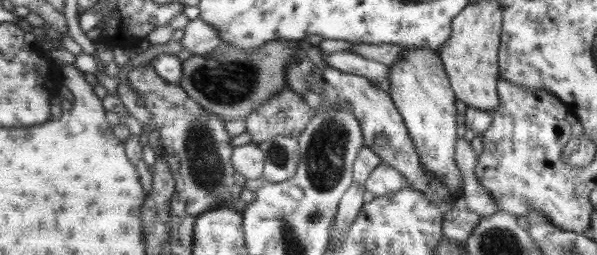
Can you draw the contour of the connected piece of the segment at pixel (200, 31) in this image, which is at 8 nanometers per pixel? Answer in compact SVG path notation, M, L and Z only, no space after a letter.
M198 17L191 20L184 30L178 33L182 48L189 50L192 55L205 55L222 43L218 29Z

